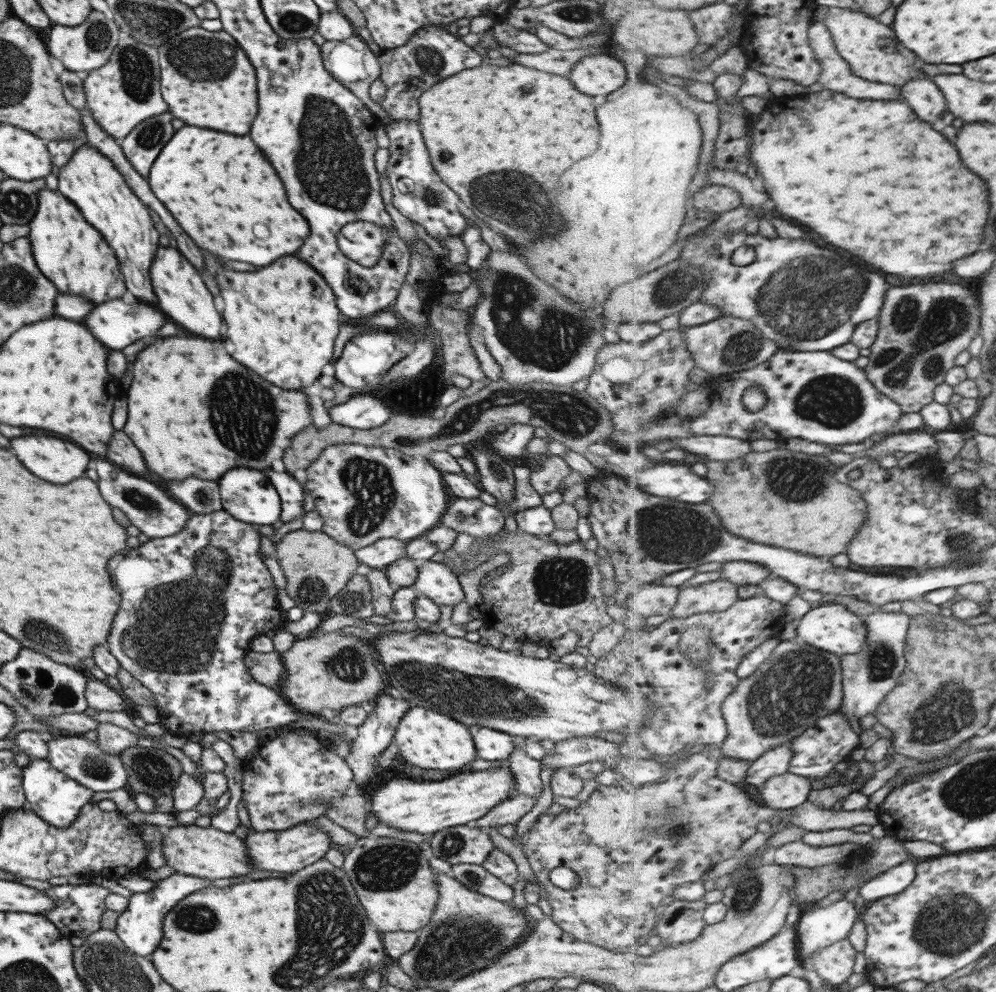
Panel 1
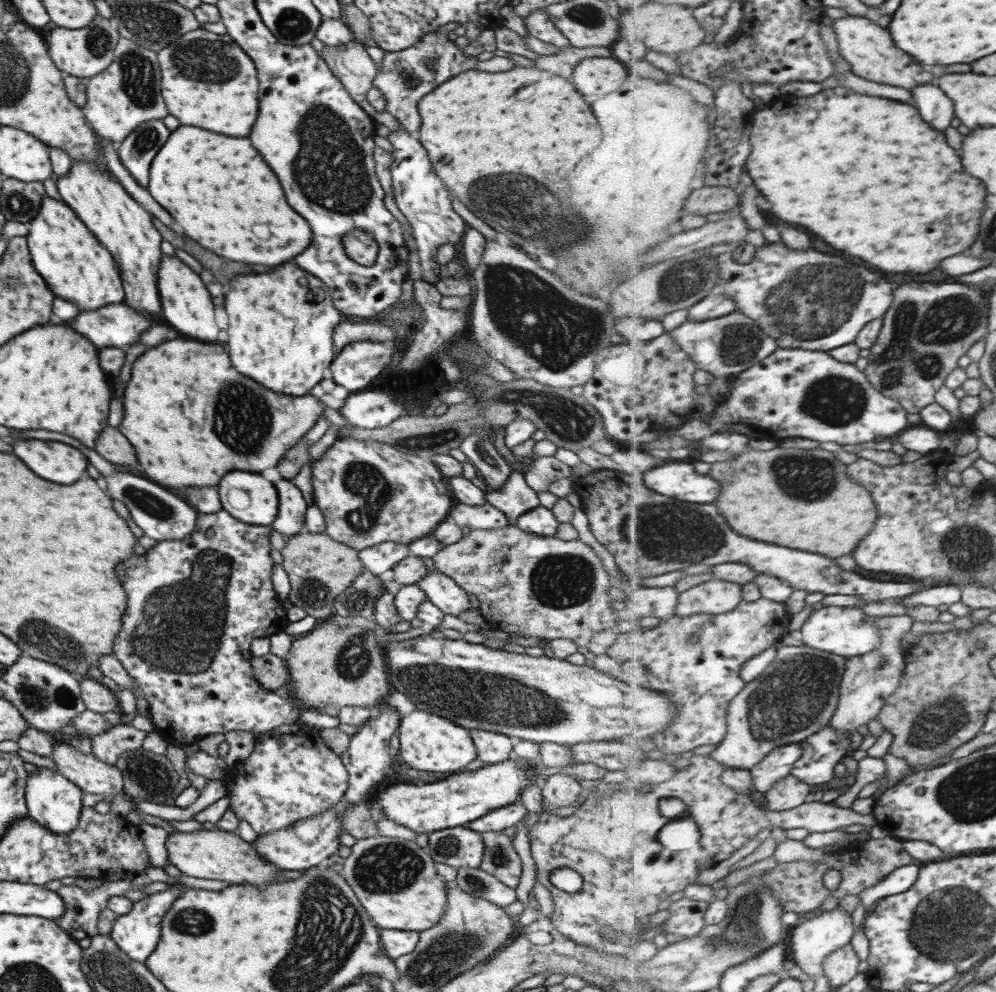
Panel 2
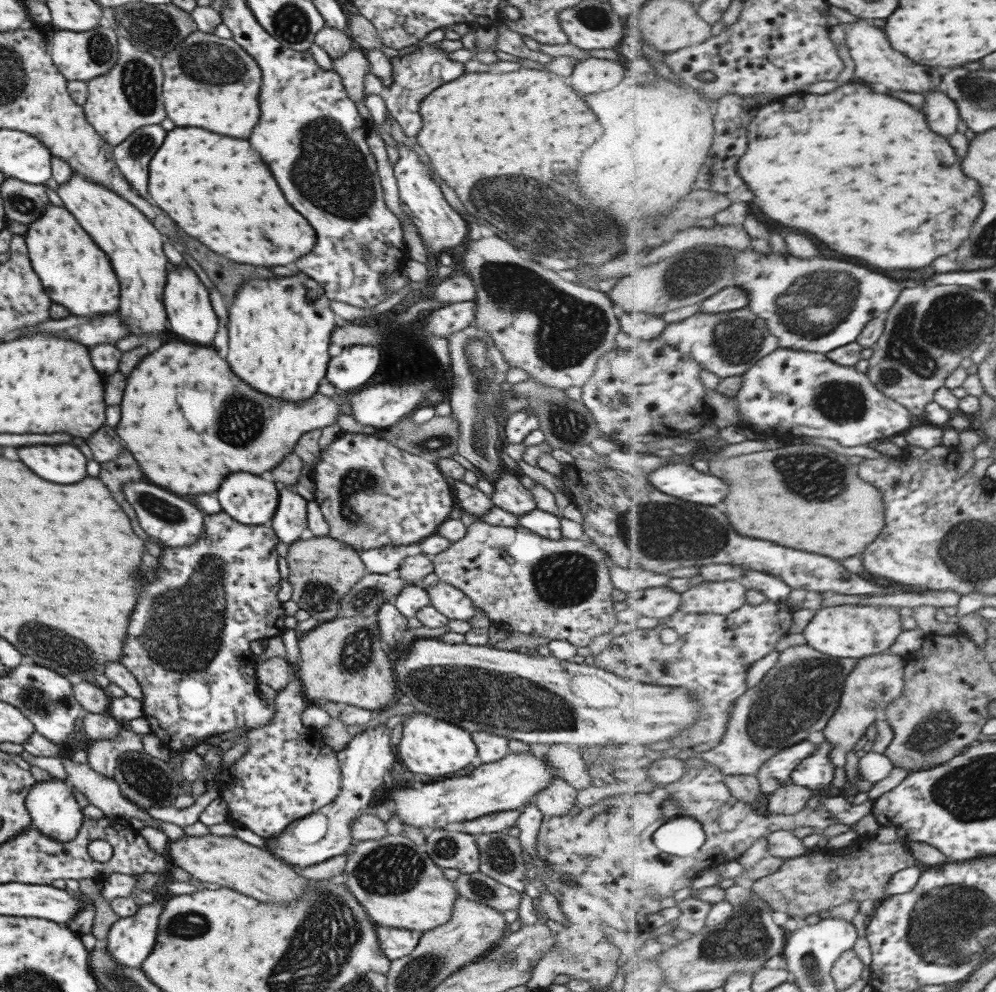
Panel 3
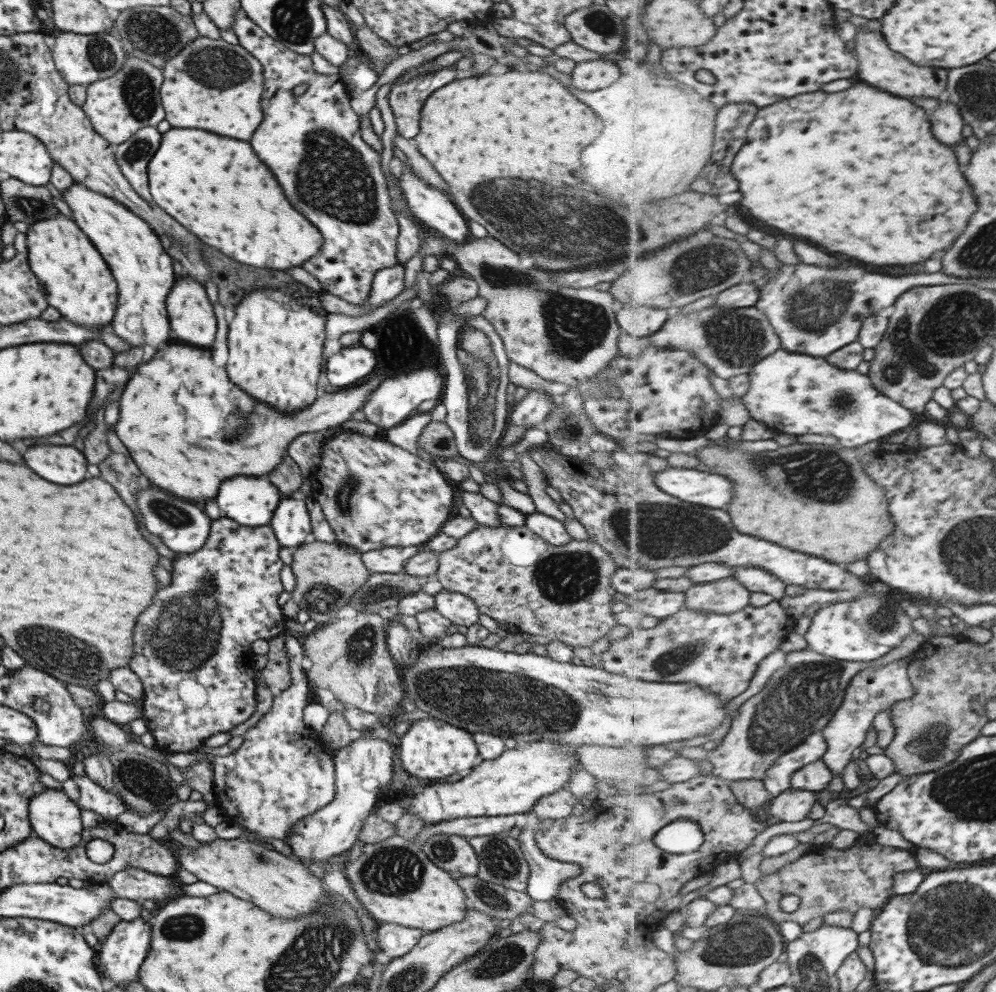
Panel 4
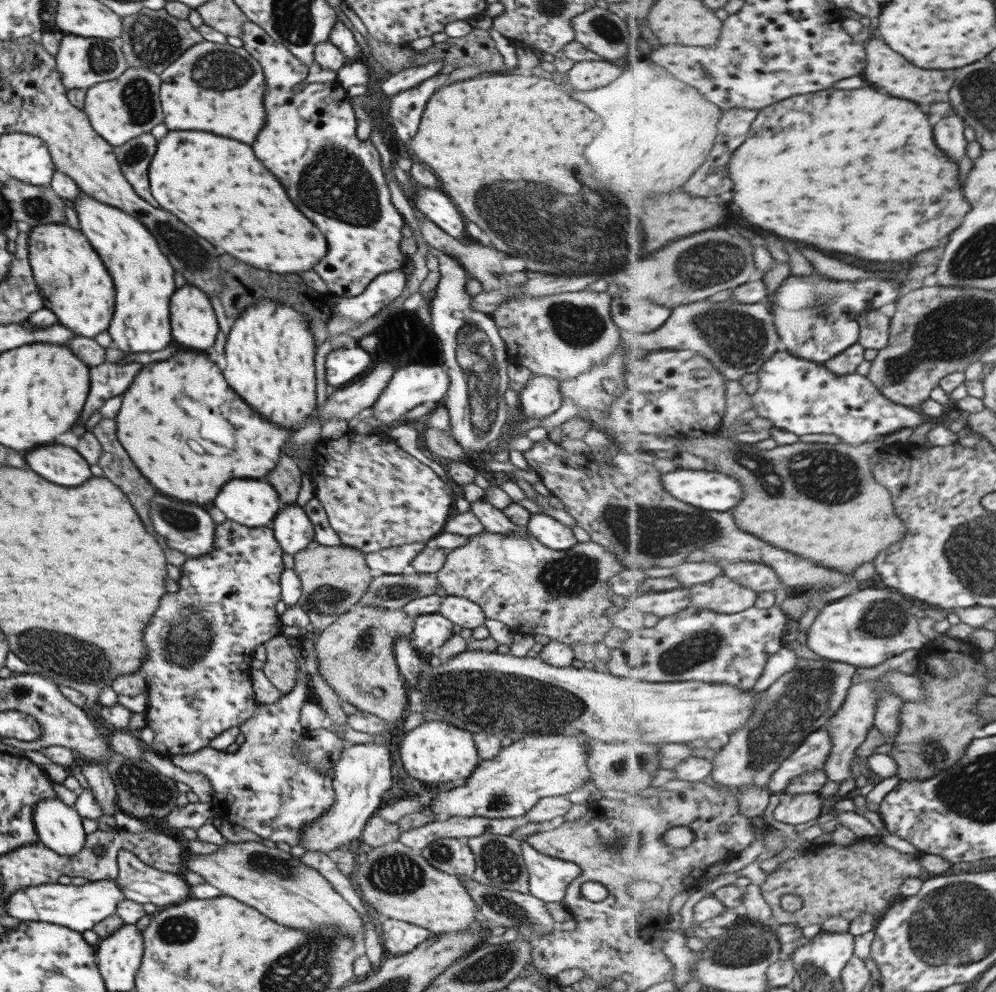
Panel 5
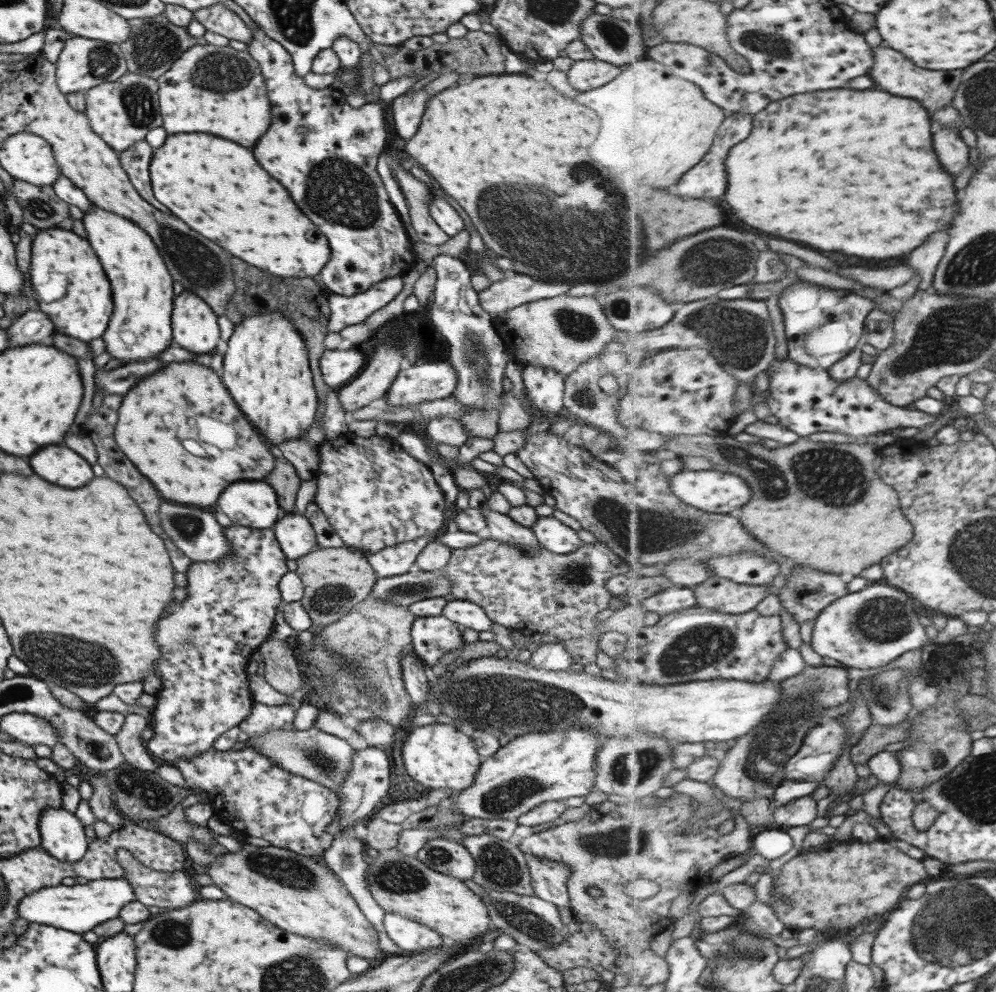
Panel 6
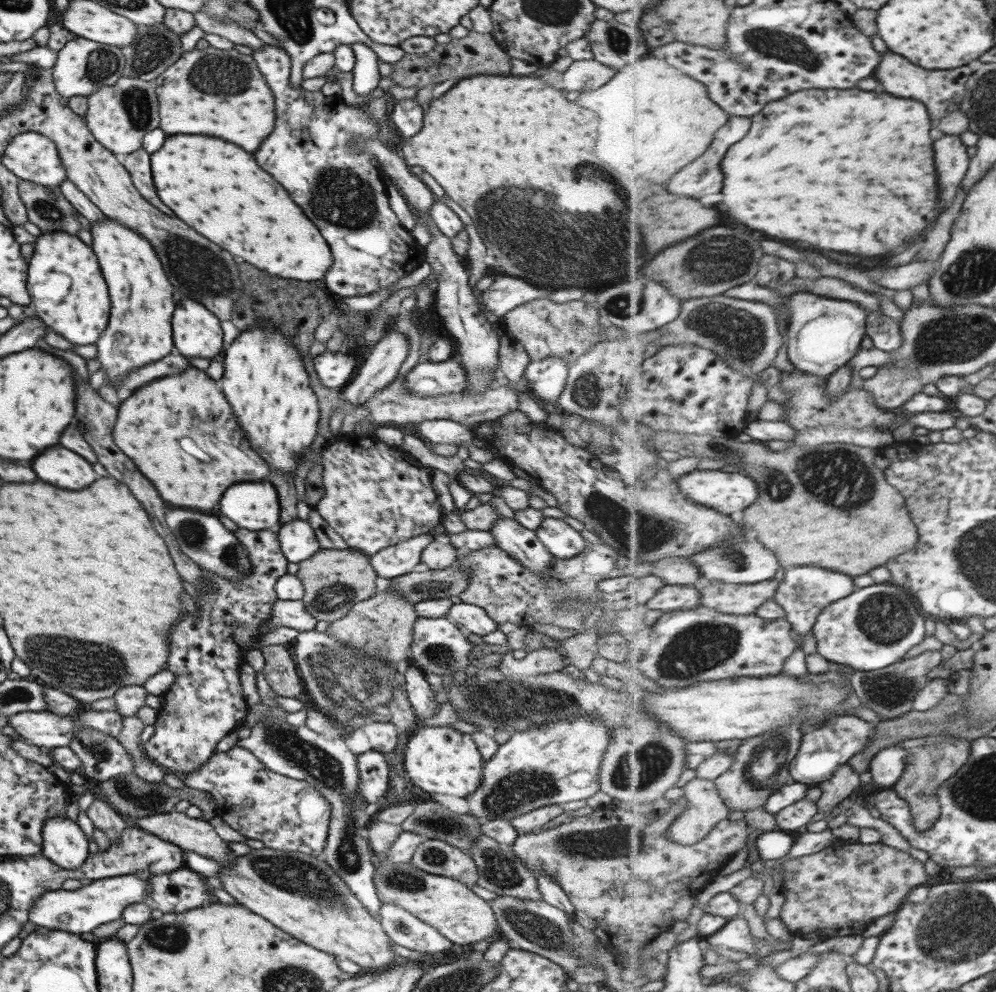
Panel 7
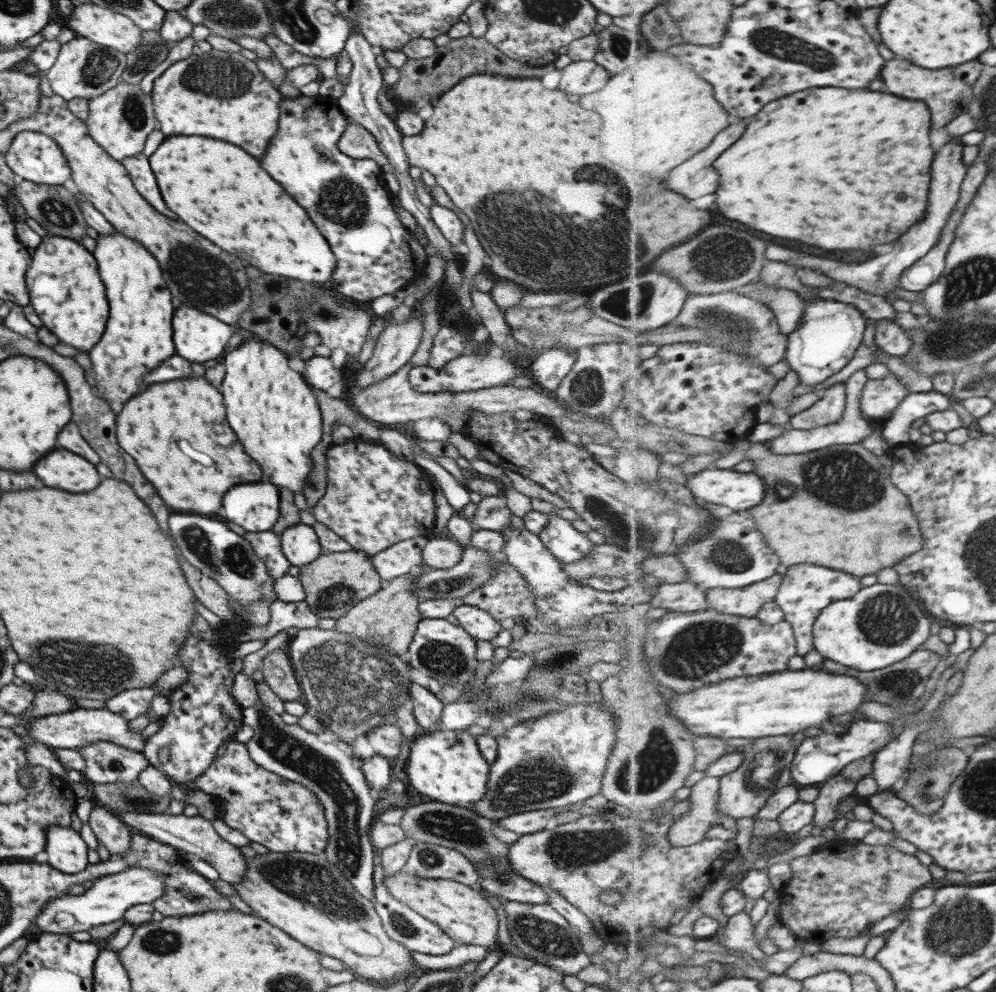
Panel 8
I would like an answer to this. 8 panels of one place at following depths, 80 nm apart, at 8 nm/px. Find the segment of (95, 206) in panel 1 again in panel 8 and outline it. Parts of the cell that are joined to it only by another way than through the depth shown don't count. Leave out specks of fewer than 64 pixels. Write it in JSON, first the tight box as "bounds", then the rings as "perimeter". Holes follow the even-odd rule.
{"bounds":[87,230,175,403],"perimeter":[[[113,230],[112,235],[98,234],[95,248],[90,253],[96,260],[109,306],[105,332],[87,353],[97,385],[93,390],[102,401],[123,403],[141,390],[141,378],[153,366],[175,352],[171,344],[174,308],[158,262],[141,244]],[[127,368],[131,368],[131,376],[127,374]]]}

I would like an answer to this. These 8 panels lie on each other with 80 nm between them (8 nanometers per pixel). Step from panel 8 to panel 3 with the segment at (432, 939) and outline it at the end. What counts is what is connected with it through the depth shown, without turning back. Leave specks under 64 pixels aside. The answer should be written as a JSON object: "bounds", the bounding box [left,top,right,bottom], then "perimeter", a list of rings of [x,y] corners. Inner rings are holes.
{"bounds":[375,925,421,961],"perimeter":[[[375,925],[376,939],[379,948],[390,961],[409,954],[415,945],[421,932],[407,930],[405,928],[391,928],[390,926]]]}

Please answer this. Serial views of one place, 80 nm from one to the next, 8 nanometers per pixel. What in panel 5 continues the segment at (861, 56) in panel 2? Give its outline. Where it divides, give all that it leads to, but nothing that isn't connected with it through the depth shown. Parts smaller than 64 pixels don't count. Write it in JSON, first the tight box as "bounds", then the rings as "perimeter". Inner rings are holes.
{"bounds":[865,38,955,102],"perimeter":[[[868,38],[865,42],[865,50],[869,54],[865,78],[881,88],[885,88],[889,94],[897,98],[909,98],[915,102],[949,102],[949,90],[955,84],[955,72],[953,70],[923,70],[919,66],[913,66],[905,56],[895,52],[885,44],[881,38]]]}

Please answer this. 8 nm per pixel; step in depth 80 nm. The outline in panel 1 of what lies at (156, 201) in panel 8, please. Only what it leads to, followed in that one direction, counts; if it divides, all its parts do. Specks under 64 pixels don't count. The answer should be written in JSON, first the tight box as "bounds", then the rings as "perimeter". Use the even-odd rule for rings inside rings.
{"bounds":[120,112,173,178],"perimeter":[[[163,112],[153,118],[145,118],[137,124],[123,138],[120,147],[125,160],[131,164],[133,170],[147,178],[149,166],[157,158],[163,144],[173,136],[171,128],[171,114]]]}

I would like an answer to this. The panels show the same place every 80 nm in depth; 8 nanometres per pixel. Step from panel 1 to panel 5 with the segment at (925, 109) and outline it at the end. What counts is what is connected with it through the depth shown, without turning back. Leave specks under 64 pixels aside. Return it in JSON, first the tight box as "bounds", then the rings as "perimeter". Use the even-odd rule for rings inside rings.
{"bounds":[935,114,967,160],"perimeter":[[[957,114],[949,115],[949,118],[943,118],[935,126],[935,138],[937,144],[953,158],[961,160],[967,154],[967,140],[965,140],[964,118]]]}

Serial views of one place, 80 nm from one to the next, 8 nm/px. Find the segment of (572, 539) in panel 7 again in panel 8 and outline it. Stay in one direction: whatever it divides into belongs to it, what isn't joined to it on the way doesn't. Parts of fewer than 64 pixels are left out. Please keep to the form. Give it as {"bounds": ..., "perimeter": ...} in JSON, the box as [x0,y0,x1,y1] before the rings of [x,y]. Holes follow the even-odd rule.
{"bounds":[538,515,593,564],"perimeter":[[[551,515],[547,524],[541,529],[538,538],[543,543],[543,546],[561,563],[569,564],[575,561],[580,561],[587,556],[592,550],[593,543],[585,537],[586,533],[579,532],[571,526],[571,523],[564,518],[559,518],[556,515]]]}

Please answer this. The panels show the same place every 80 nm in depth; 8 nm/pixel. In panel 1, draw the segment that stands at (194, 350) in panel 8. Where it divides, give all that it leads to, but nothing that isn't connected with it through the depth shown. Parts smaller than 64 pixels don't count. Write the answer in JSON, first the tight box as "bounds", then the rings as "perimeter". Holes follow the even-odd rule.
{"bounds":[148,246,222,340],"perimeter":[[[158,246],[154,256],[148,271],[152,291],[157,298],[156,306],[176,326],[181,326],[189,332],[197,332],[197,336],[217,340],[222,318],[213,307],[213,297],[205,288],[200,273],[196,269],[193,270],[191,263],[172,247]]]}

